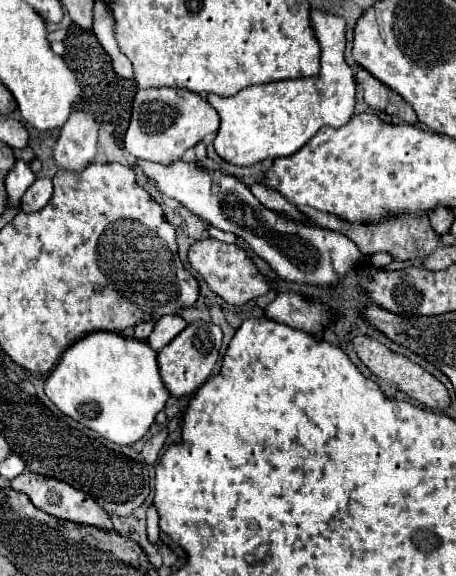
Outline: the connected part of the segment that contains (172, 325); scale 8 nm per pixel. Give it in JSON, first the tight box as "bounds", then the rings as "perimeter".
{"bounds":[147,315,185,353],"perimeter":[[[165,315],[155,323],[153,333],[149,335],[147,343],[151,345],[153,351],[159,353],[159,349],[163,349],[167,343],[171,343],[171,339],[175,339],[183,329],[185,329],[185,321],[181,315]]]}

